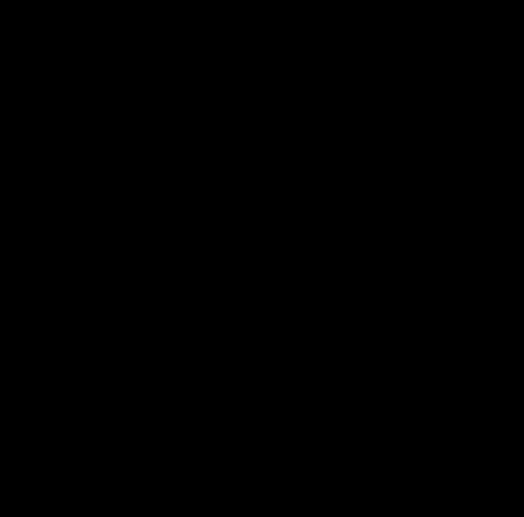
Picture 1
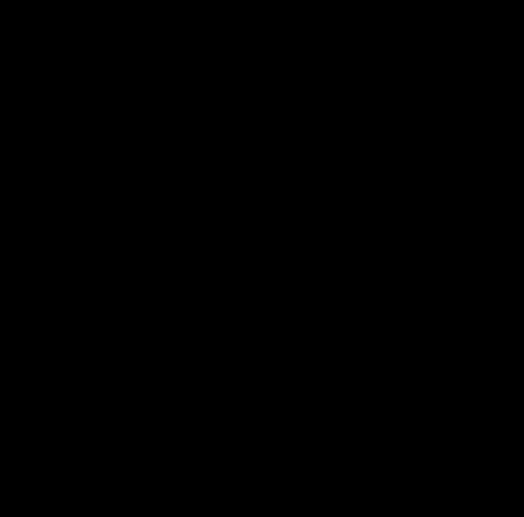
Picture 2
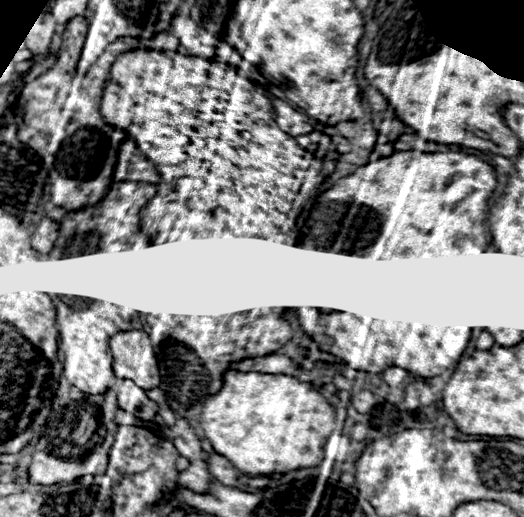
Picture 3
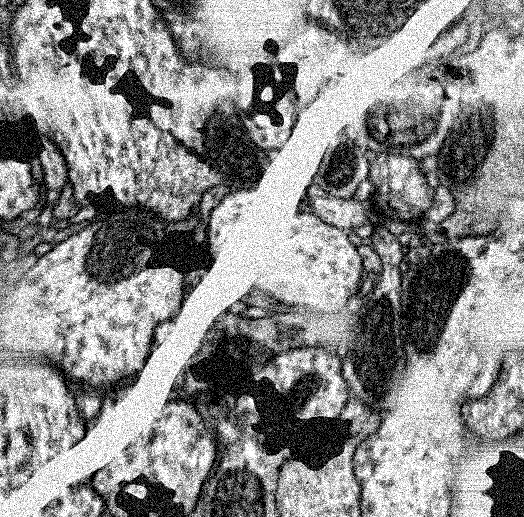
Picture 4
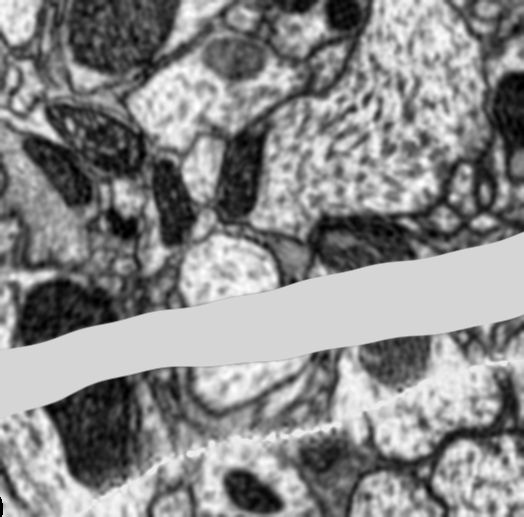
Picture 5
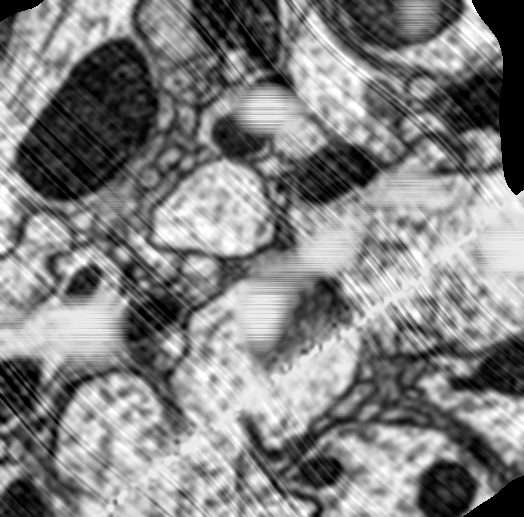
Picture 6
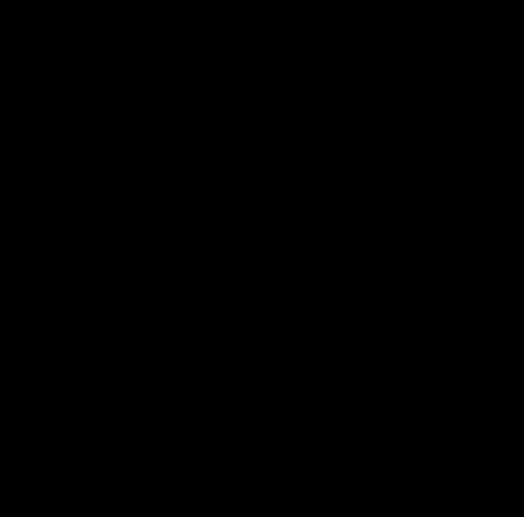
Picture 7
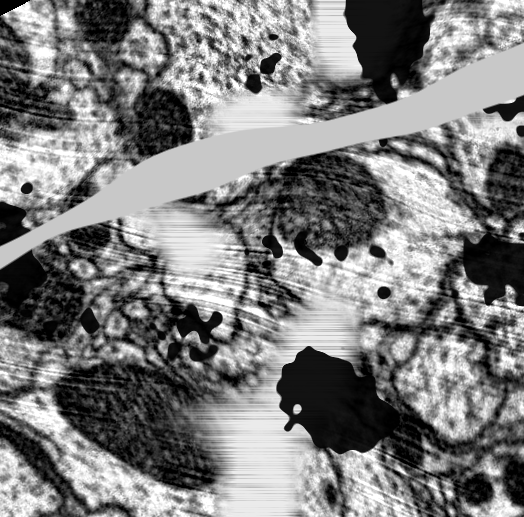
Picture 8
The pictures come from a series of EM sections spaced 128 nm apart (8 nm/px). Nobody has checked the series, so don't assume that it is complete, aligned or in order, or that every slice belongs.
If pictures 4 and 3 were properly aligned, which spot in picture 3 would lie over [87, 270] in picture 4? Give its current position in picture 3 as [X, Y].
[376, 202]

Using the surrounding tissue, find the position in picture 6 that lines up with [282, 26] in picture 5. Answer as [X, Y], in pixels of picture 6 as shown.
[431, 115]

